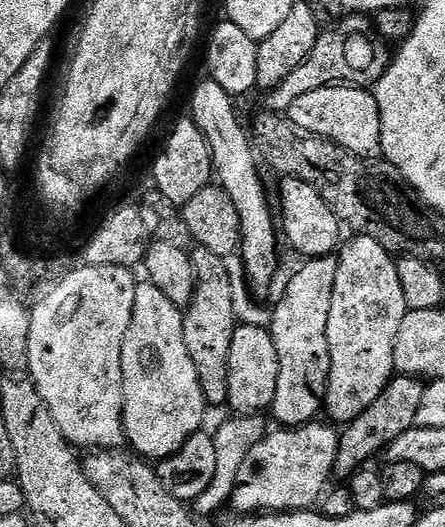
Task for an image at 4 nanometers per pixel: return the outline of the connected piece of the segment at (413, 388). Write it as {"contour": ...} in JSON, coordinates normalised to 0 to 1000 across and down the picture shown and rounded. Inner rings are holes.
{"contour":[[[881,713],[865,742],[856,742],[856,750],[847,750],[847,757],[838,757],[838,765],[829,765],[829,772],[820,772],[820,780],[811,780],[811,787],[802,787],[802,795],[782,799],[769,808],[751,903],[784,909],[831,877],[825,873],[840,860],[858,861],[870,844],[883,841],[883,833],[892,833],[892,825],[910,825],[910,818],[933,812],[937,772],[946,772],[946,750],[955,750],[955,729],[944,717]]]}

